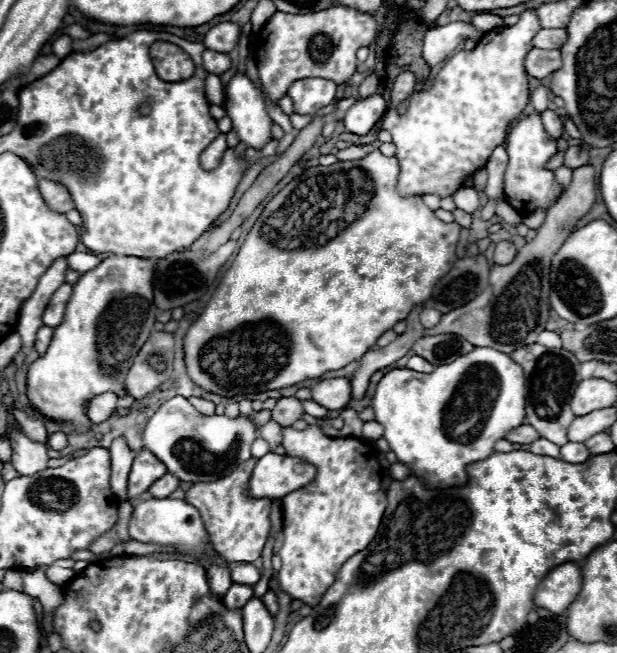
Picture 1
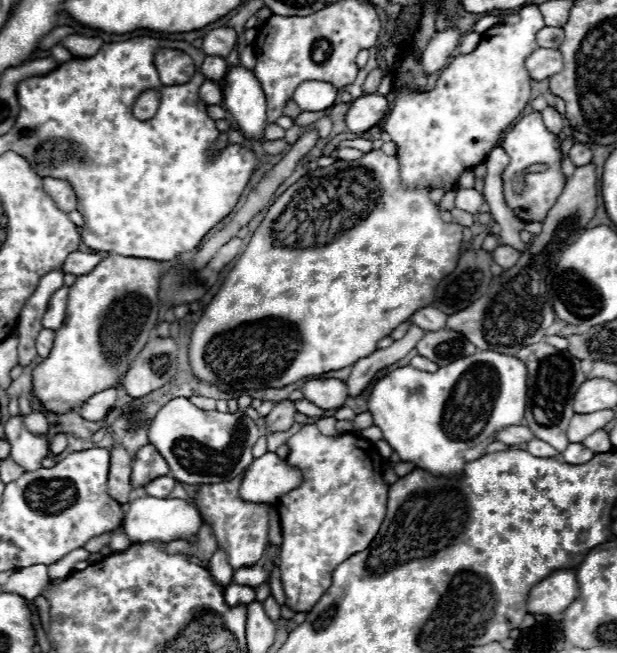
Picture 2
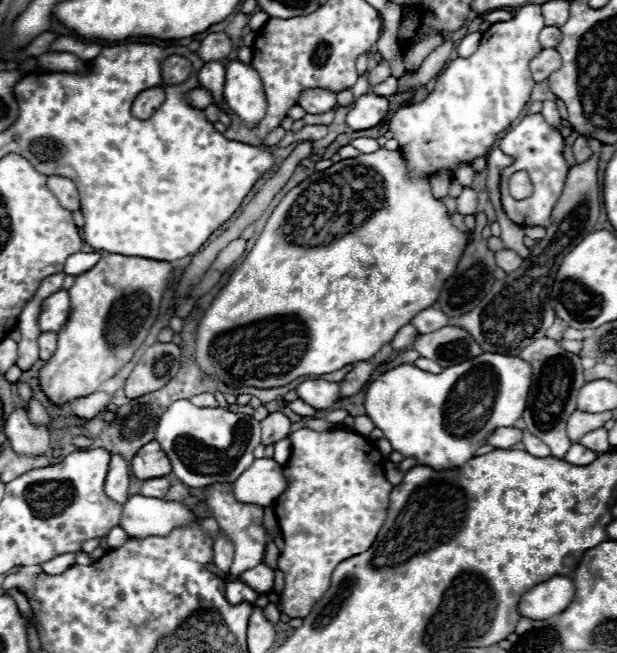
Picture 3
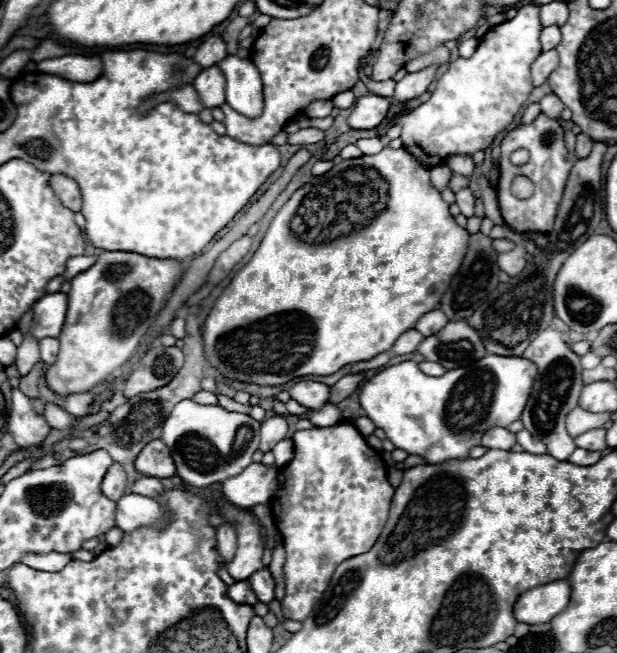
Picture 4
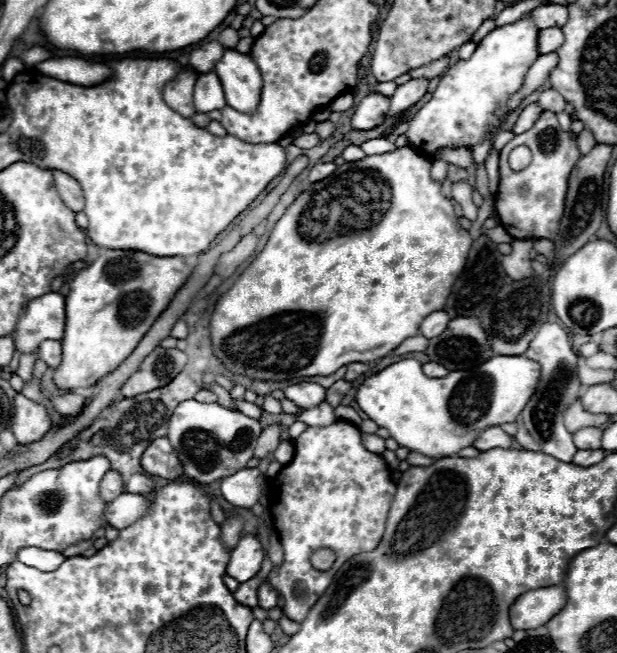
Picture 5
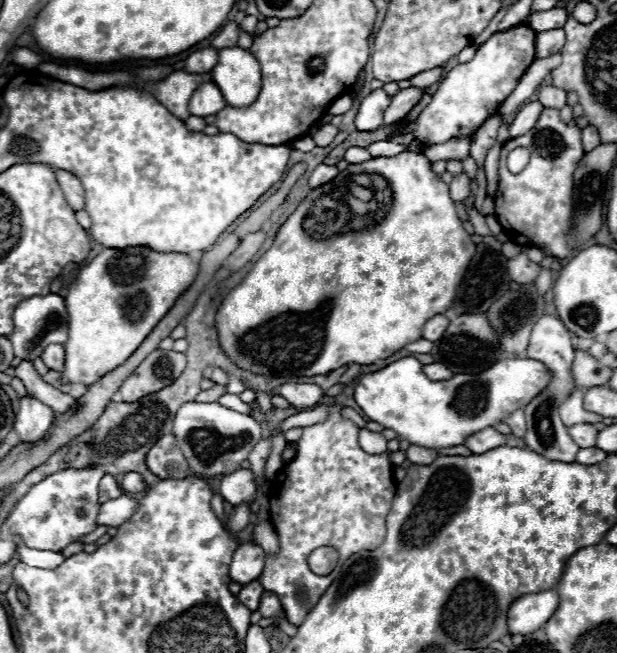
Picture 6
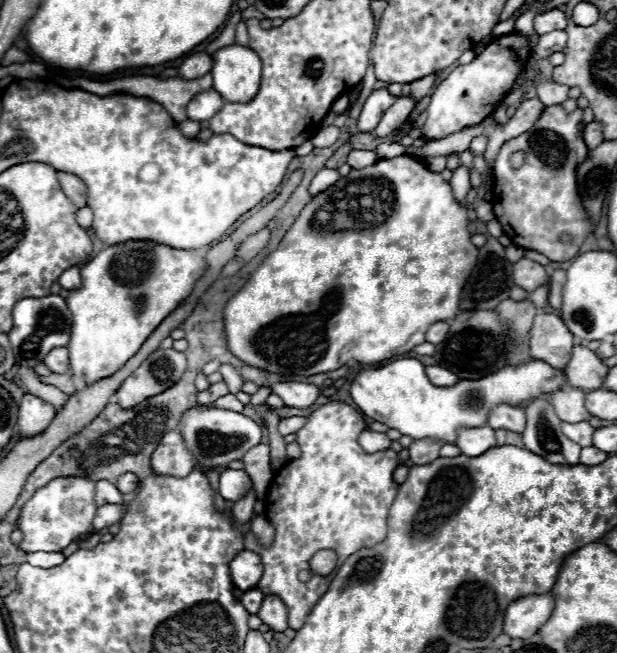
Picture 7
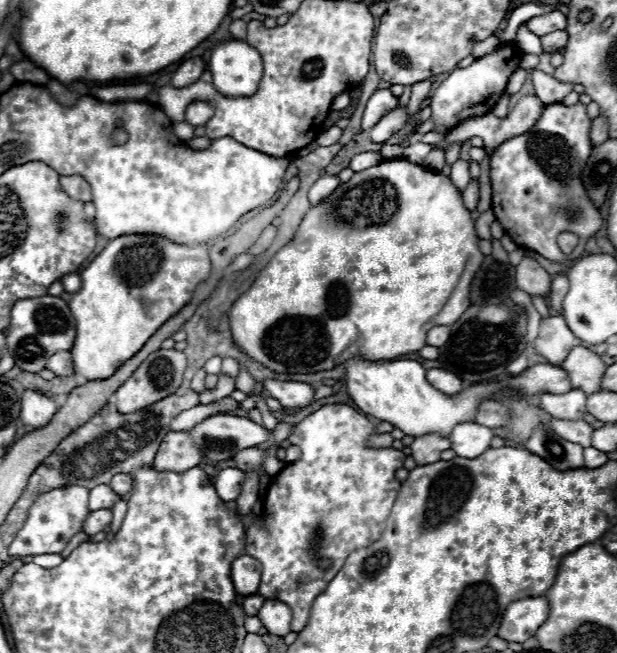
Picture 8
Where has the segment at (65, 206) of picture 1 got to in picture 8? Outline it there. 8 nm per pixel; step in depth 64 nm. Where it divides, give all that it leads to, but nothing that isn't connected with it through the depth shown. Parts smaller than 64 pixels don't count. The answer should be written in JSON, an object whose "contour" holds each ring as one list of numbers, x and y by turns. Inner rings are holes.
{"contour":[[60,176,60,184,68,196,72,196,80,202,92,202,90,184,82,176]]}

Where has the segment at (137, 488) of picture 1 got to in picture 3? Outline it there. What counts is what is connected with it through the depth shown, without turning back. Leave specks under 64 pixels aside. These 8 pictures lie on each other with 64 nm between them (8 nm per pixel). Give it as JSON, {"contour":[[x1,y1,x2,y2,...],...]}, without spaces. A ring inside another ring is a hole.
{"contour":[[152,440,146,446,142,446,136,452,136,456,132,458,132,472,140,480,162,478,172,472,172,464,170,464,170,458,166,456,166,452,160,448,160,444,156,440]]}

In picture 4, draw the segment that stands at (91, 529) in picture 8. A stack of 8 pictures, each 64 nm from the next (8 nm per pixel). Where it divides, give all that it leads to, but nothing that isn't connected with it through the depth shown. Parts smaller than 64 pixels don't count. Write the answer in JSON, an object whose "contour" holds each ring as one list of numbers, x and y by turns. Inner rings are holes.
{"contour":[[124,494,120,500,116,500,114,522,116,528,132,532,138,526,158,526,162,514,164,510,154,498,140,494]]}

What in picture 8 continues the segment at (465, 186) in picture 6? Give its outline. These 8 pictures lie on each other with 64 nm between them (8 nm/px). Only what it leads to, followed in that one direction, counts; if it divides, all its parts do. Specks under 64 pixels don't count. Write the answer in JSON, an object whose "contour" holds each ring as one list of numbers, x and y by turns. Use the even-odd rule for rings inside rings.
{"contour":[[456,160,452,164,452,170,450,170,450,180,452,184,462,192,468,182,470,182,470,172,468,172,468,162,466,160]]}

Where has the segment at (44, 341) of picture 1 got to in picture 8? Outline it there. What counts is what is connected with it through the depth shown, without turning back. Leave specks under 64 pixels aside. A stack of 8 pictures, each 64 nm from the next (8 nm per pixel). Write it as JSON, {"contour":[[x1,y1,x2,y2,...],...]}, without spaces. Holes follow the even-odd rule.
{"contour":[[70,352,64,354,54,354,48,358,48,370,52,370,56,376,72,376,74,374,74,360]]}

